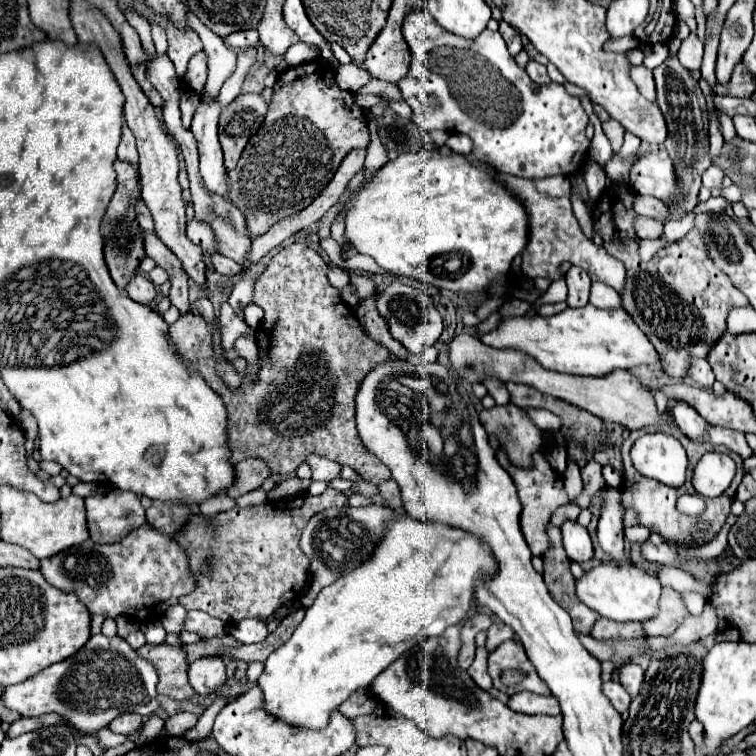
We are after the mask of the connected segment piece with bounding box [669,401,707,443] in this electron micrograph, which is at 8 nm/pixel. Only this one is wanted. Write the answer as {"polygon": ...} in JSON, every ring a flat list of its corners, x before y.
{"polygon":[[671,401,669,403,669,409,679,425,679,429,689,437,693,439,695,443,703,443,705,441,705,431,707,431,707,423,705,419,693,409,689,407,687,403,681,403,681,401]]}

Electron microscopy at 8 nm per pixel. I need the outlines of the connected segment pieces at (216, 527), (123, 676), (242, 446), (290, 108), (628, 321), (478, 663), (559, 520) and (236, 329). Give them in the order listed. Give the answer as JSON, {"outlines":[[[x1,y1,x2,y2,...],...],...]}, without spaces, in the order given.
{"outlines":[[[329,487,323,495,317,495,317,497,297,495,297,499,283,499,277,503,267,501,263,505,247,507,247,509,233,507,229,511,215,515,213,519,207,519,203,513,189,515,189,521,175,535,175,541,185,551,189,569,197,583,191,593,179,599,179,603,187,611,199,609,221,621,241,621,245,617,267,619,269,615,273,615,273,611,279,605,293,601,307,583,309,559,299,549,299,537,309,517,313,517,317,511,323,511,327,507,345,507,345,505,347,505,347,497]],[[91,635,89,641,65,661,59,661,35,677,5,687,1,701,7,709,19,711,23,717,39,717,43,713,57,713,77,733,89,737,107,727,121,713,151,715,159,707,151,699,151,689,157,685,157,673,151,663,141,659,125,639]],[[303,243,287,245,271,259,269,267,255,283,253,295,253,303,265,311,265,319,257,329,261,379,251,383,247,377,243,377,239,391,229,391,215,375,209,325,199,315,183,313,169,327,169,339,177,347,181,359,189,361,207,381,207,385,223,399,227,409,227,445,231,451,229,461,233,465,247,457,255,457,265,461,271,473,285,475,293,473,309,453,317,453,339,465,349,465,359,473,361,479,377,485,389,479,391,473,385,465,381,465,381,461,377,461,377,457,365,453,363,449,355,423,355,395,365,375,377,365,389,361,389,351,363,333,361,325,357,325,357,317,347,309,339,293,331,287,327,271,329,265,321,259,321,255]],[[315,59,303,67,289,67,279,75,263,127,259,127,259,131,249,139,237,167,229,171,231,201,237,205,237,209,243,211,249,233,253,237,265,233,275,221,305,209,327,187,349,149,365,149,369,145,365,111,355,103,353,93,339,89,335,83,335,69,323,67,327,65,321,59]],[[585,305,579,309,567,307,553,317,511,317,503,319,493,331,479,339,495,349,517,349,543,367,569,375,607,375,613,369,631,369,639,363,657,363,657,351,635,325,625,309,599,309]],[[477,647,477,657,475,657,473,665,469,667,469,675,473,677,473,681,485,691,491,689,491,677,487,671,487,655,489,655,487,647]],[[573,503,561,505,561,507,559,507,559,509,553,513,553,517,551,517,551,523,553,523,555,527,561,527,561,525,563,525,567,519,575,521,575,519,577,519,577,515,579,515,579,511,581,511,581,509,579,509,579,507]],[[223,303,221,305,221,311,219,311,219,323,221,323,221,339,223,339,223,347,229,351,235,343,237,337,241,335,253,335,253,329,241,319,235,315,235,311,231,309,229,303]]]}

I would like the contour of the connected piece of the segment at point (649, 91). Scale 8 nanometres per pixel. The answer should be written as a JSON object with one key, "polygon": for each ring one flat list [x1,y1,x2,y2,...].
{"polygon":[[637,65,631,69,631,79,635,81,639,93,649,99,655,101,655,79,653,79,653,71,649,71,645,65]]}

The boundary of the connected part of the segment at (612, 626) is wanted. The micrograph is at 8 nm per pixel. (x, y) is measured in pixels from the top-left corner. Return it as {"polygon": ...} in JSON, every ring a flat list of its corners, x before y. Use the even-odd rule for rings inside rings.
{"polygon":[[599,617,591,629,591,637,595,639,633,639,641,635,641,623,617,623,613,619,603,617]]}

